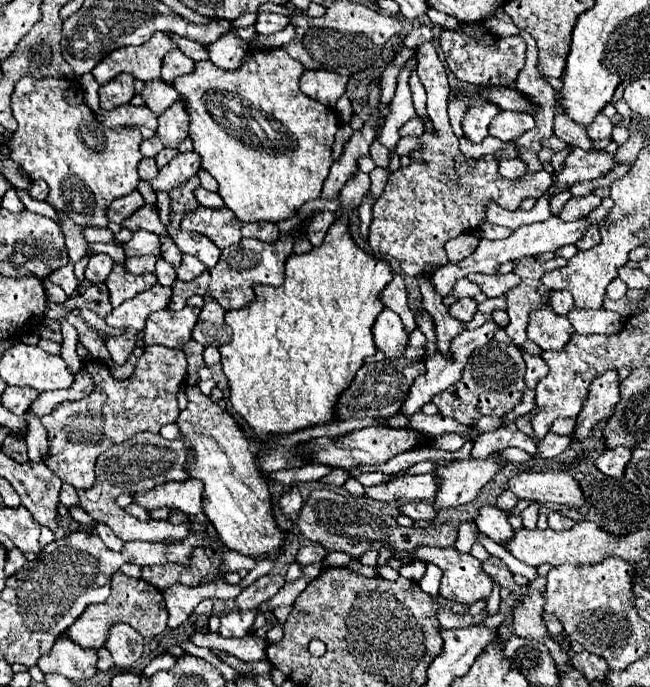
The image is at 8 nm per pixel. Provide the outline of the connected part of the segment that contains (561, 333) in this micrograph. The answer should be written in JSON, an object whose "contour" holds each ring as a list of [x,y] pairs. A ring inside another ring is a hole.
{"contour":[[[544,307],[530,313],[526,331],[528,339],[532,339],[542,351],[562,351],[568,345],[574,327],[564,315],[556,315],[550,307]]]}

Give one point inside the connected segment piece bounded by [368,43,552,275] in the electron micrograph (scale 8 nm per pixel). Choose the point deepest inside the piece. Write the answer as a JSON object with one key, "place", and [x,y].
{"place":[441,194]}

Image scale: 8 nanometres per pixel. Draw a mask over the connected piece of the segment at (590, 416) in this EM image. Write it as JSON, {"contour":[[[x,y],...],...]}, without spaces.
{"contour":[[[608,371],[602,377],[594,379],[590,385],[588,401],[586,401],[582,413],[576,417],[574,439],[582,441],[582,439],[590,437],[592,429],[600,421],[610,419],[614,415],[618,401],[620,401],[620,395],[618,395],[618,373],[616,371]]]}

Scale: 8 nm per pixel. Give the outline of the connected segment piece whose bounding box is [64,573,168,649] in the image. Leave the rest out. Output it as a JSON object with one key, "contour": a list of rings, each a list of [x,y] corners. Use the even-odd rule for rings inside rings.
{"contour":[[[116,573],[112,577],[110,597],[104,603],[88,605],[86,611],[78,617],[78,621],[74,621],[74,625],[70,625],[70,629],[66,629],[64,635],[70,637],[74,643],[86,647],[86,649],[100,649],[108,637],[108,627],[116,621],[132,625],[146,639],[160,635],[166,629],[166,621],[168,621],[168,613],[164,607],[162,593],[142,579],[130,579],[122,573]]]}

